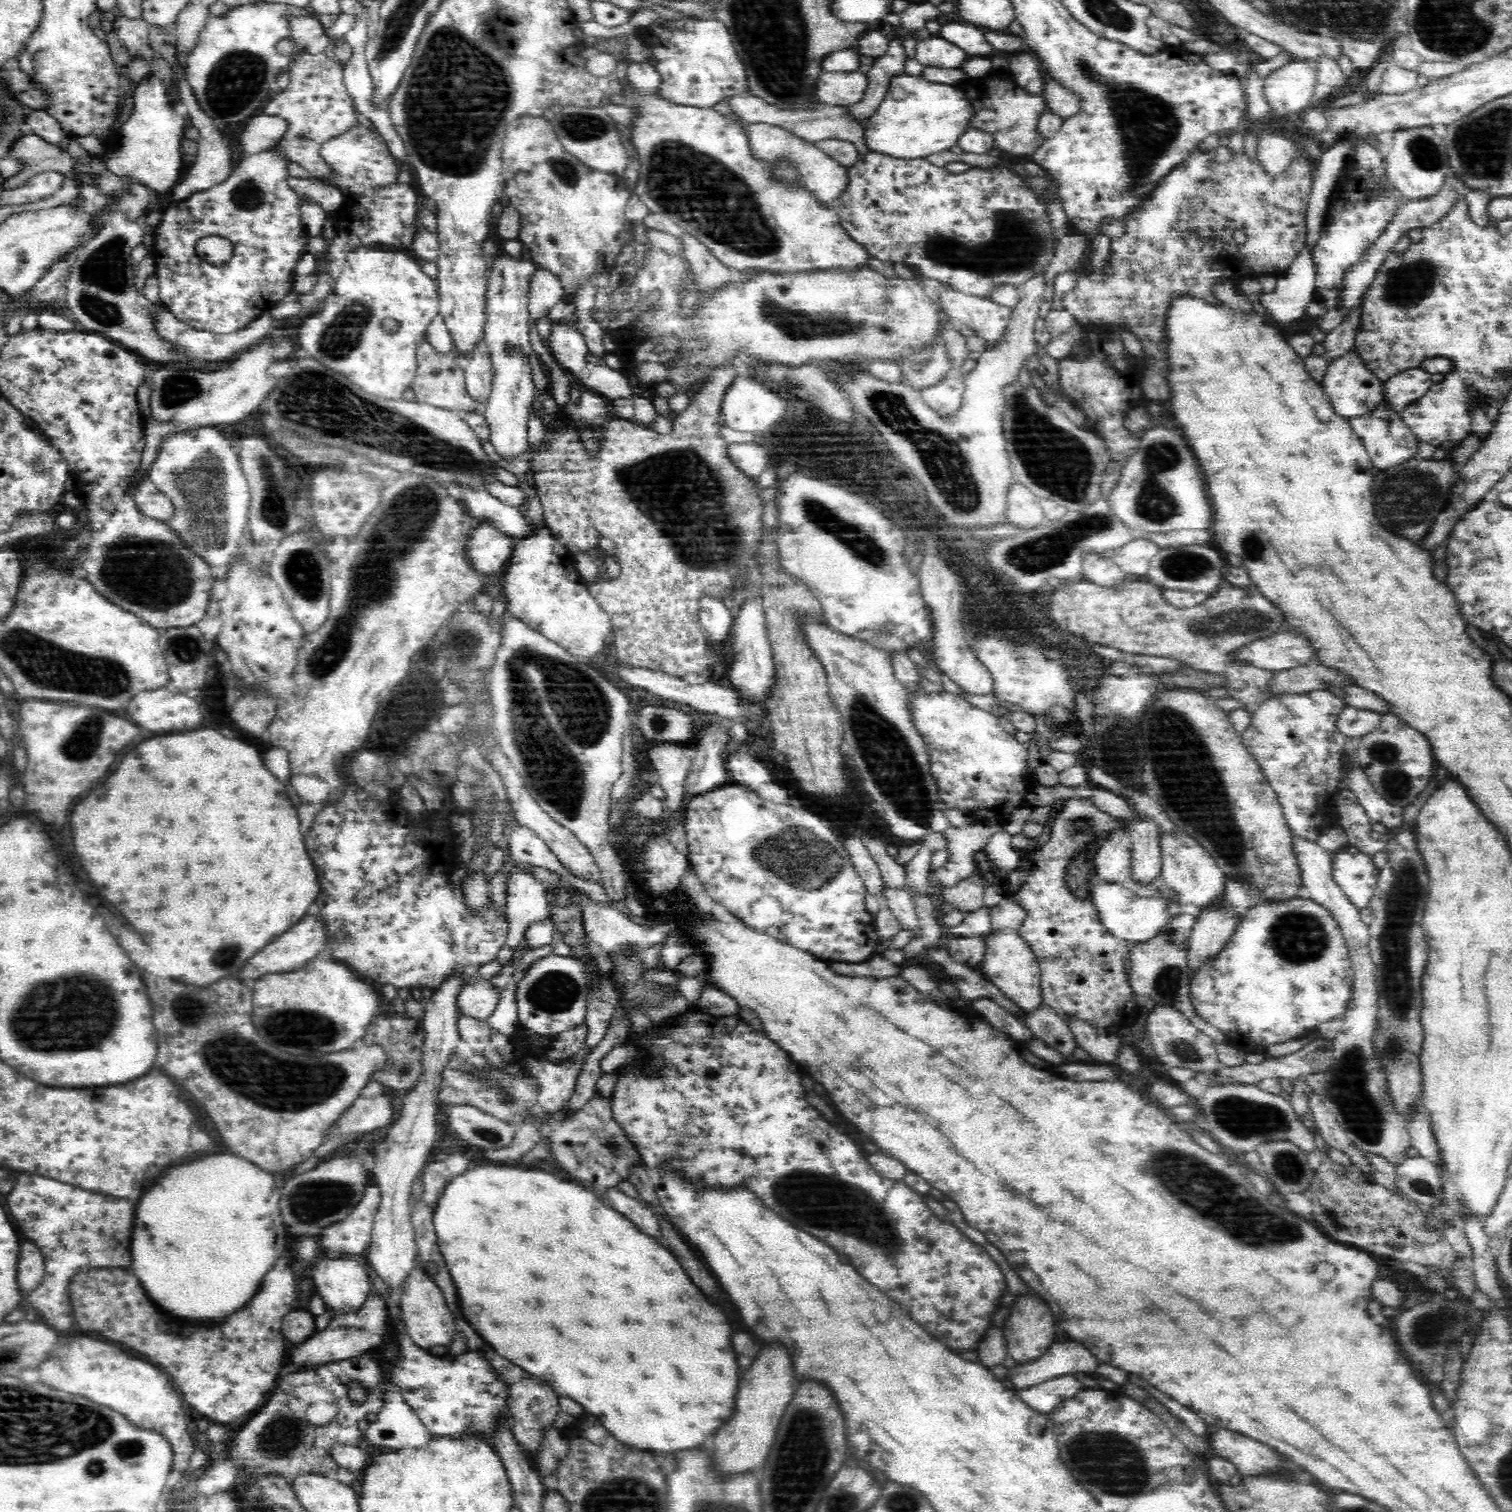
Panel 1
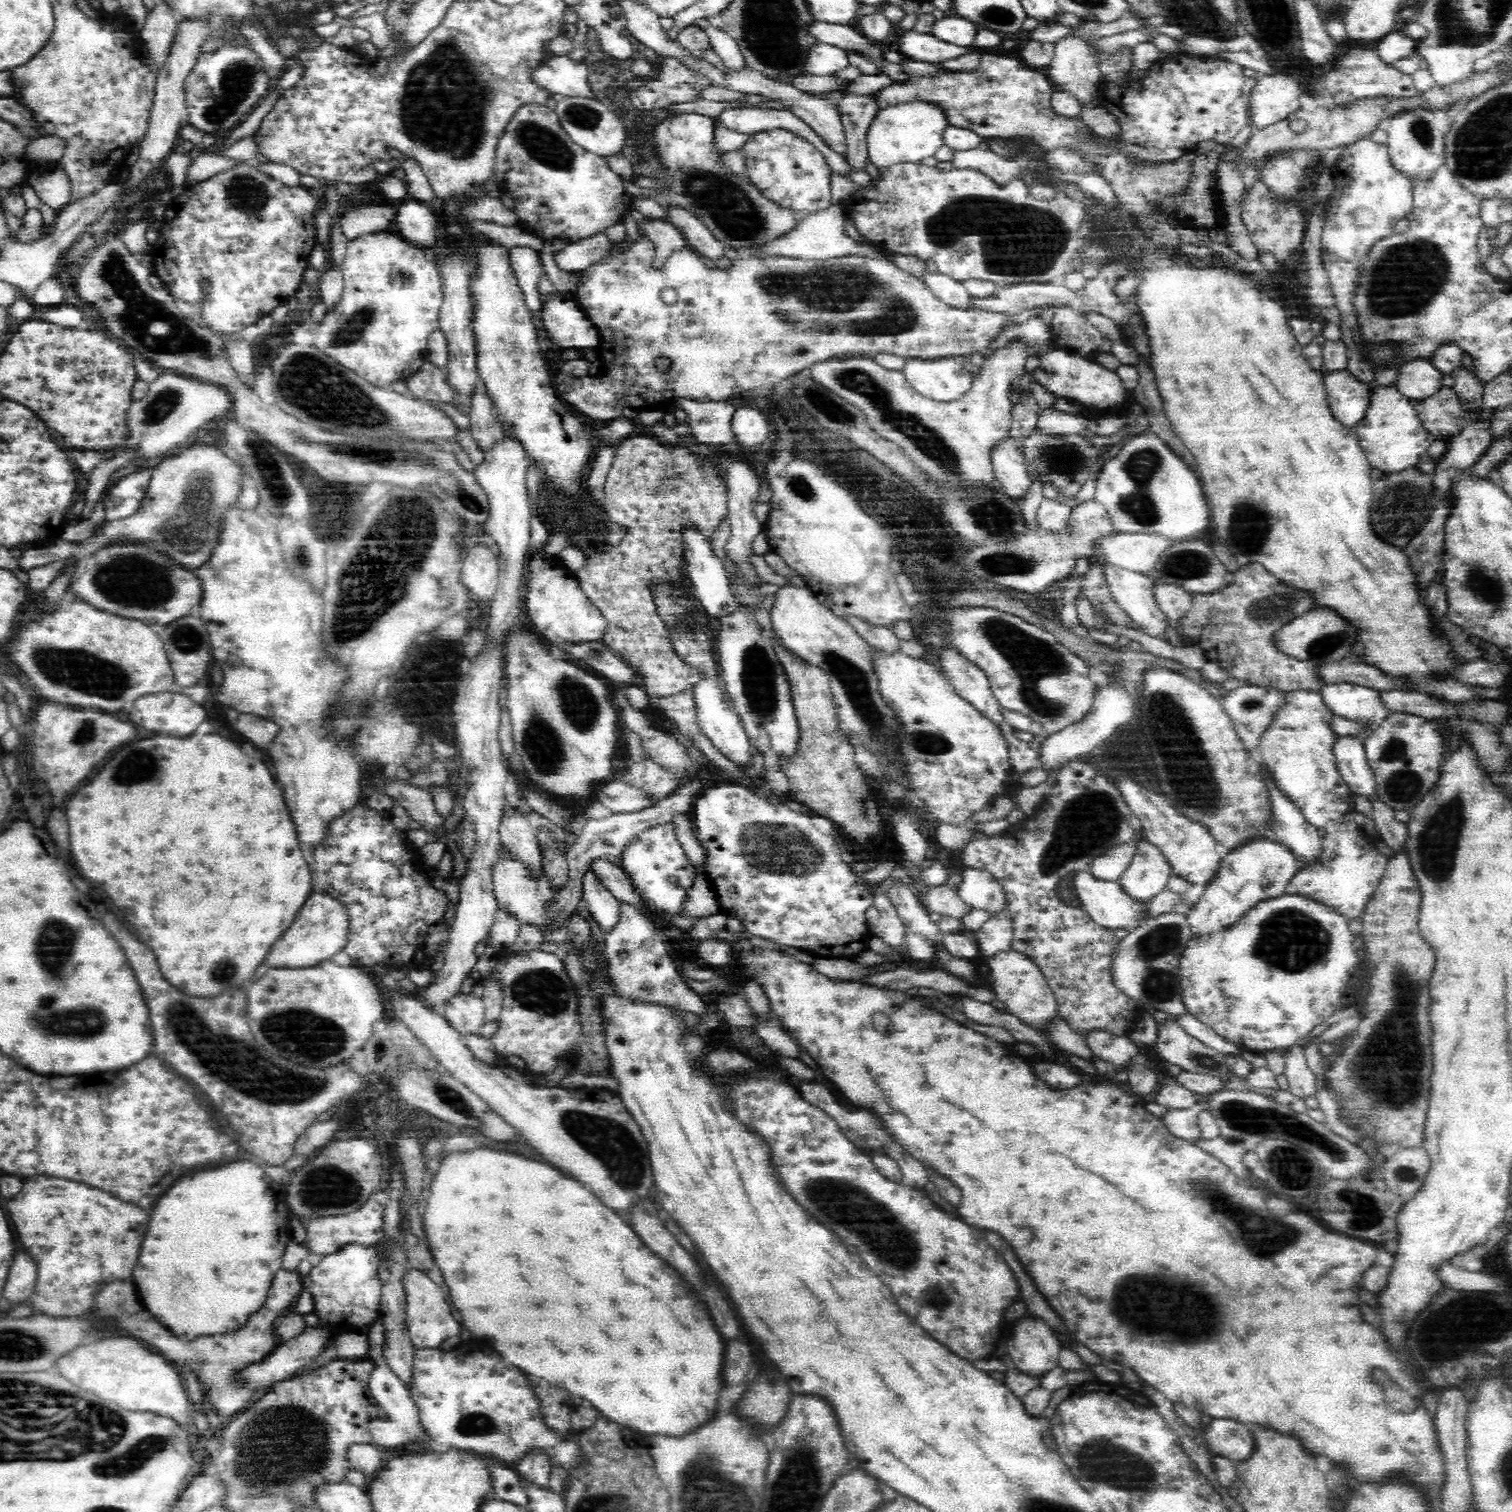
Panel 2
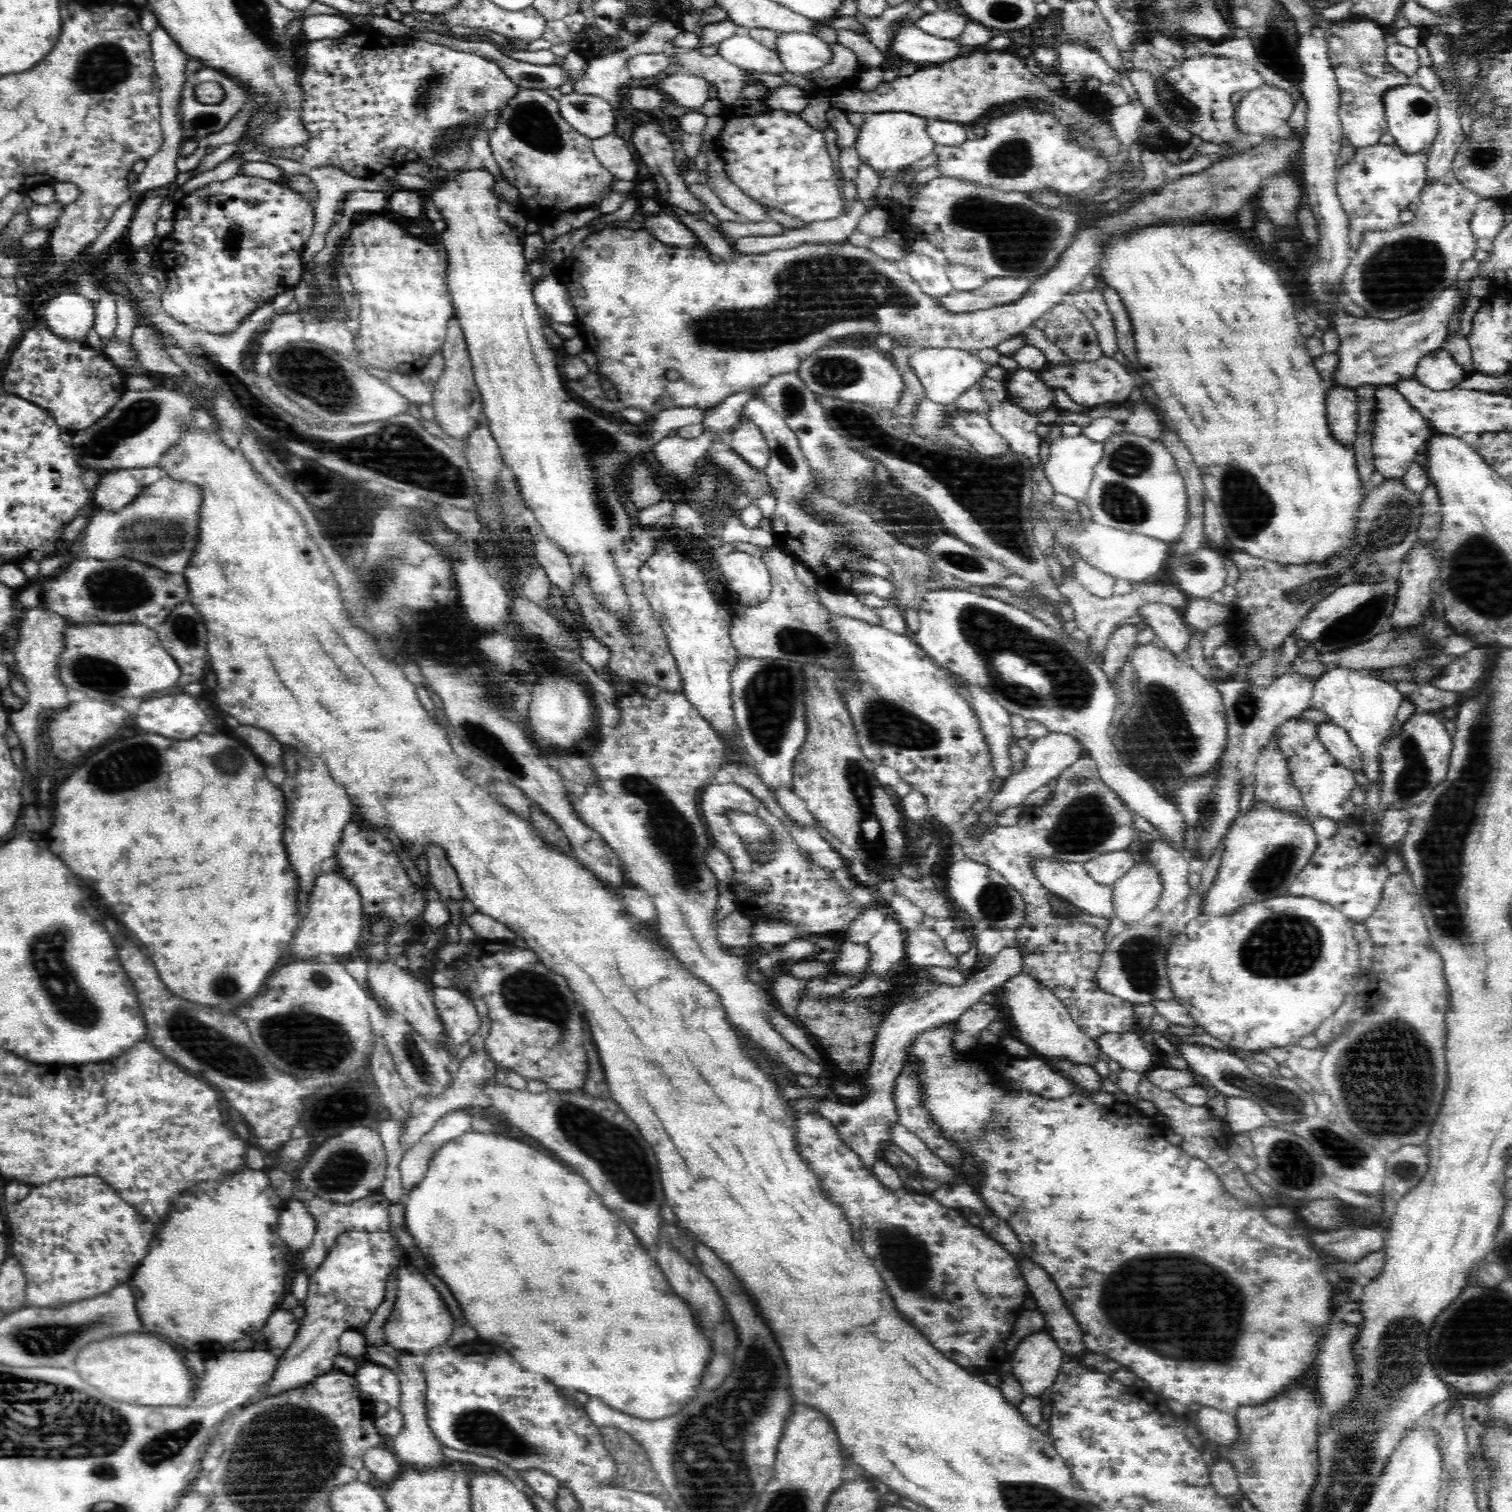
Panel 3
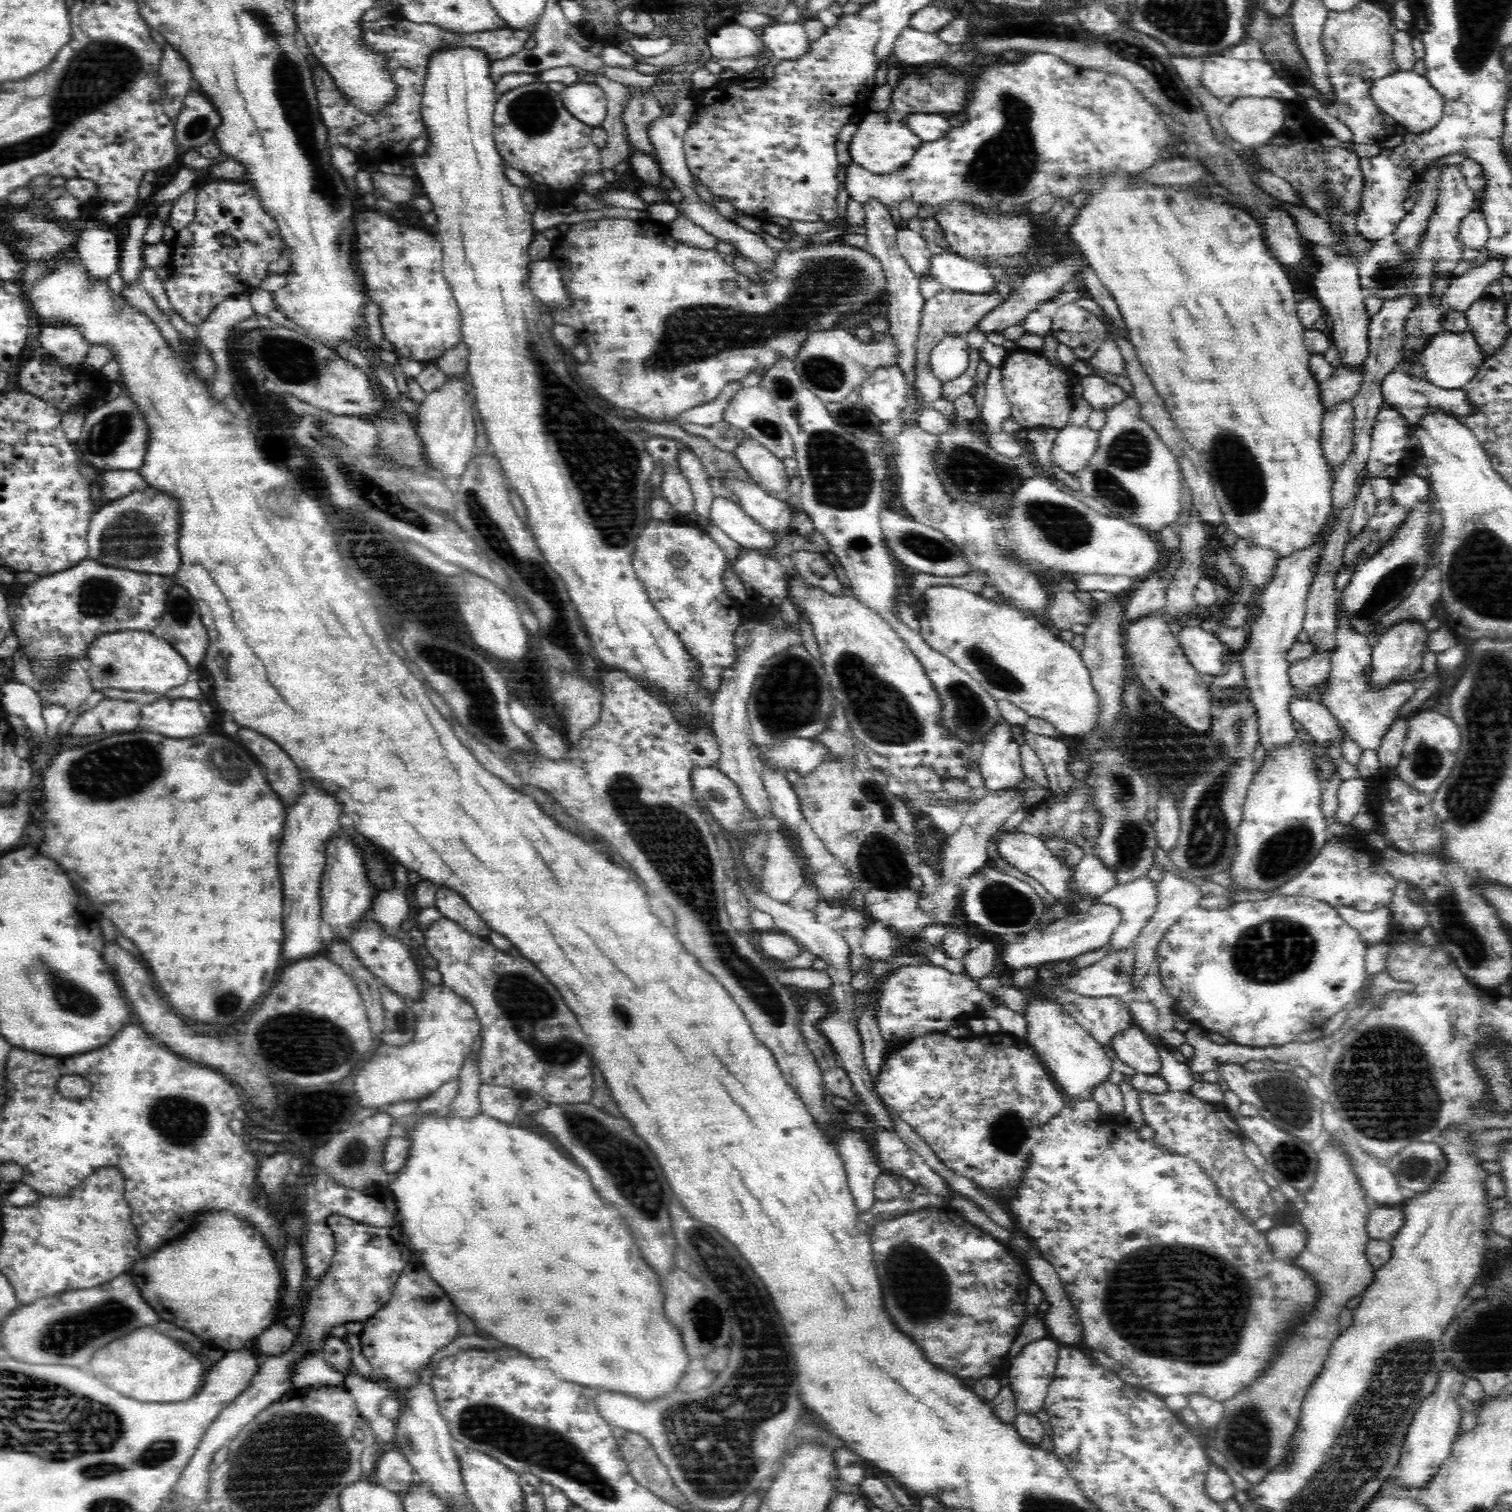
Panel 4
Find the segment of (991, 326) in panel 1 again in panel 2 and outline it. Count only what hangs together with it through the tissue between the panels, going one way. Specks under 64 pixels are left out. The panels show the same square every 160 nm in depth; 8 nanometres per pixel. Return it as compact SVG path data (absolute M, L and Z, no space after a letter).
M926 271L923 276L921 276L921 279L927 284L927 287L944 303L952 306L952 307L958 307L962 308L966 311L974 311L976 309L974 305L974 296L971 296L971 293L969 293L965 286L956 279L952 279L950 277L947 277L946 275L942 274L940 271L936 272L930 272Z

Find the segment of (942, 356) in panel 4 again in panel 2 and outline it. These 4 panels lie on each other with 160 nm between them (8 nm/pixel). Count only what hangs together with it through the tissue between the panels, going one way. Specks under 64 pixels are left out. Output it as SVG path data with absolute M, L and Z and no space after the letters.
M959 357L905 359L901 371L922 396L938 402L958 400L972 386L973 375Z

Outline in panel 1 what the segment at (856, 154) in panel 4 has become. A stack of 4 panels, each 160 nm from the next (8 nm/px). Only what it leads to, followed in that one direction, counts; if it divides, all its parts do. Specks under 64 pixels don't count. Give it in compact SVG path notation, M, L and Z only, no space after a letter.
M905 71L894 76L880 107L864 124L864 139L870 151L904 159L927 157L958 144L959 136L970 127L974 111L961 86L932 83L910 75Z

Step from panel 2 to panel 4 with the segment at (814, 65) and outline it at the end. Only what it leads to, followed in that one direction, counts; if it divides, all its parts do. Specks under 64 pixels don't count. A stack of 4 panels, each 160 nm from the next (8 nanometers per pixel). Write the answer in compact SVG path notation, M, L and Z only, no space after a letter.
M803 21L770 23L764 27L760 41L780 60L796 60L804 56L812 41L804 31Z

